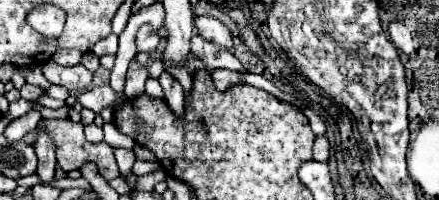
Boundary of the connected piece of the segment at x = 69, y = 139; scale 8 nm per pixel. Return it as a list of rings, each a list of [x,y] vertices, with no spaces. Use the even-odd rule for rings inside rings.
[[[69,118],[65,120],[41,120],[35,130],[27,132],[23,136],[23,142],[29,146],[35,146],[39,132],[47,132],[49,138],[55,144],[57,152],[57,162],[59,166],[69,172],[73,168],[79,168],[83,162],[95,162],[99,166],[99,172],[103,178],[117,178],[117,164],[113,158],[113,148],[107,142],[91,144],[87,142],[83,134],[83,126],[71,122]]]

